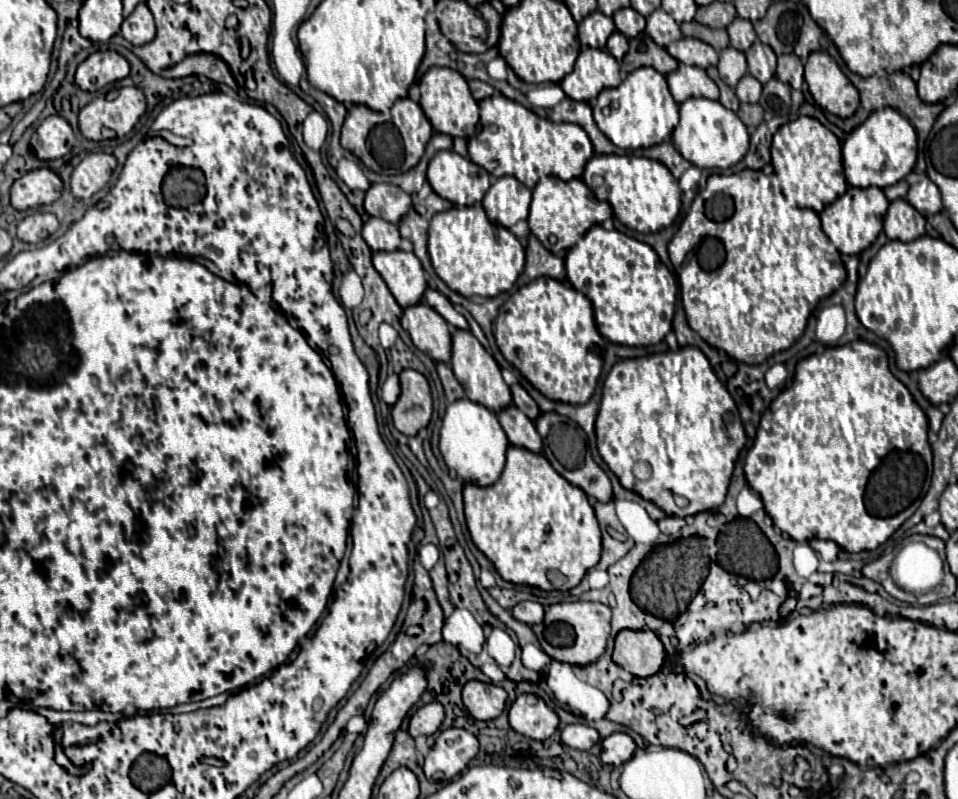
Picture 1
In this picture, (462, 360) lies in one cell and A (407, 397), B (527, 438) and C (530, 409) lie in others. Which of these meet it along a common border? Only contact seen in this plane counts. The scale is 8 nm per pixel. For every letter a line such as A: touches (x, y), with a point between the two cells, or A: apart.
A: apart
B: touches (503, 407)
C: touches (510, 394)

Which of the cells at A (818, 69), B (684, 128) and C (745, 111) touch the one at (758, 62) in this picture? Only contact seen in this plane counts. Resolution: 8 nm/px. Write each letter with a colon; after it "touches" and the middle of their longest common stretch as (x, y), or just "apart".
A: apart
B: apart
C: apart

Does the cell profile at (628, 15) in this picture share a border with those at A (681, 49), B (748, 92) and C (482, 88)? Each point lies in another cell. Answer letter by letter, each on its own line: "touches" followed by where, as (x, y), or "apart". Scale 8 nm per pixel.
A: apart
B: apart
C: apart

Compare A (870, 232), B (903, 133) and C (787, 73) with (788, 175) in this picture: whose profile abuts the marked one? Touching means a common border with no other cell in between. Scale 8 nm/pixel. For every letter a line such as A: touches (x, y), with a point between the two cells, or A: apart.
A: touches (835, 199)
B: touches (842, 161)
C: apart

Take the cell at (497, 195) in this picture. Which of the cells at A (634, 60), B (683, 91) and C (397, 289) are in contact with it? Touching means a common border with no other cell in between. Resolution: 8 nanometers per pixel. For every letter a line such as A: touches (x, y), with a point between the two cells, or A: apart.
A: apart
B: apart
C: apart

